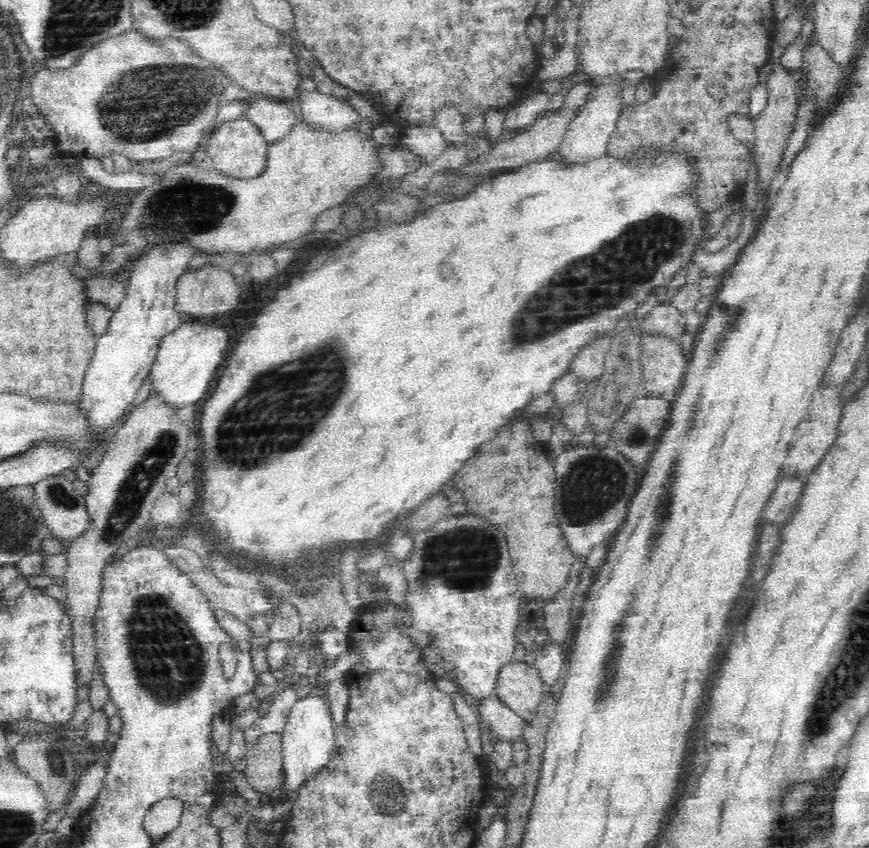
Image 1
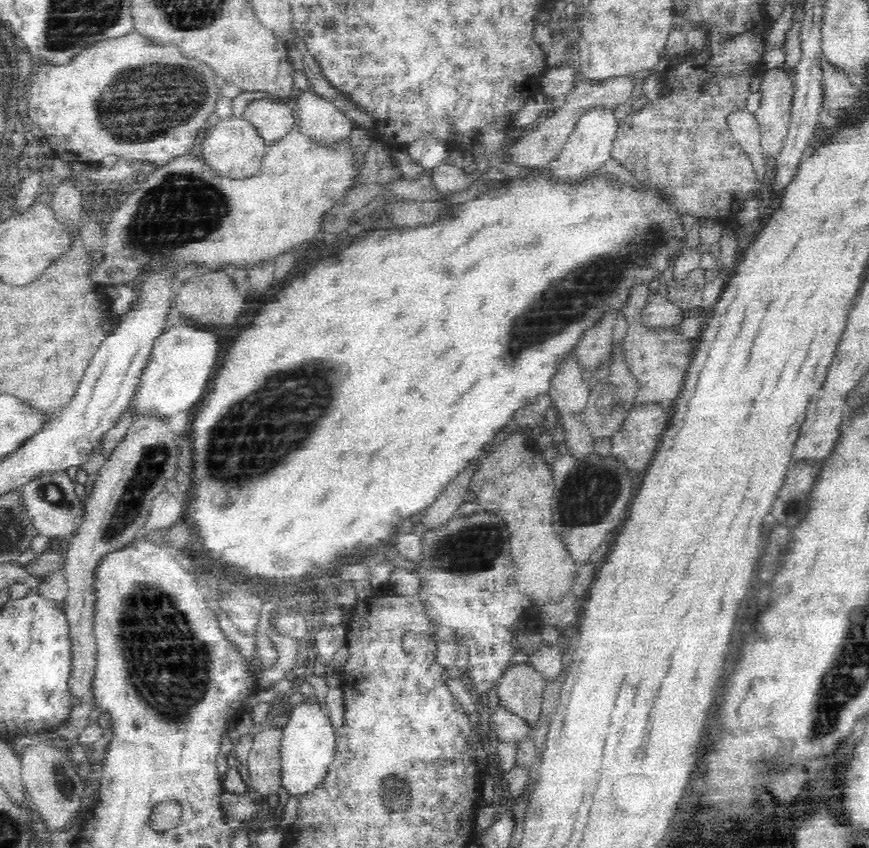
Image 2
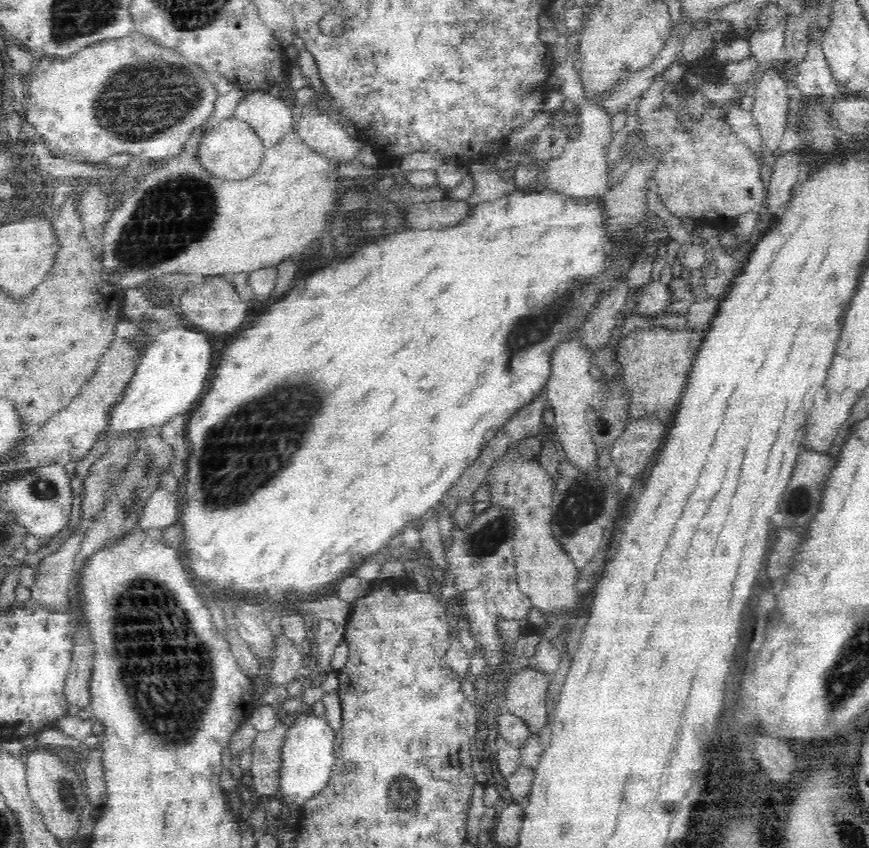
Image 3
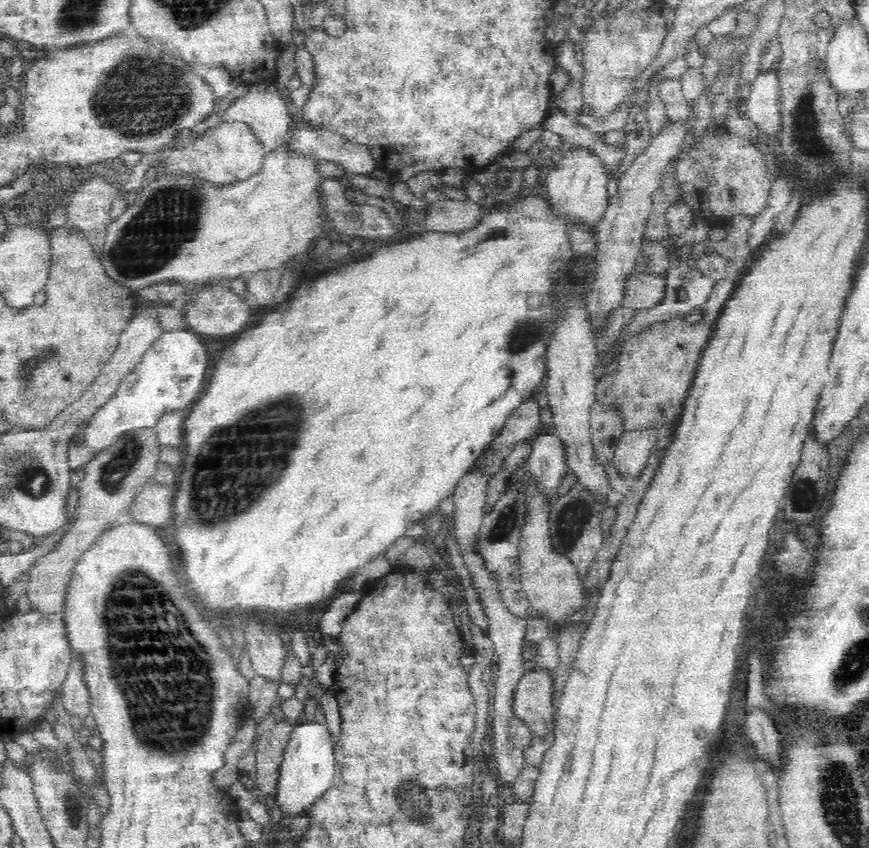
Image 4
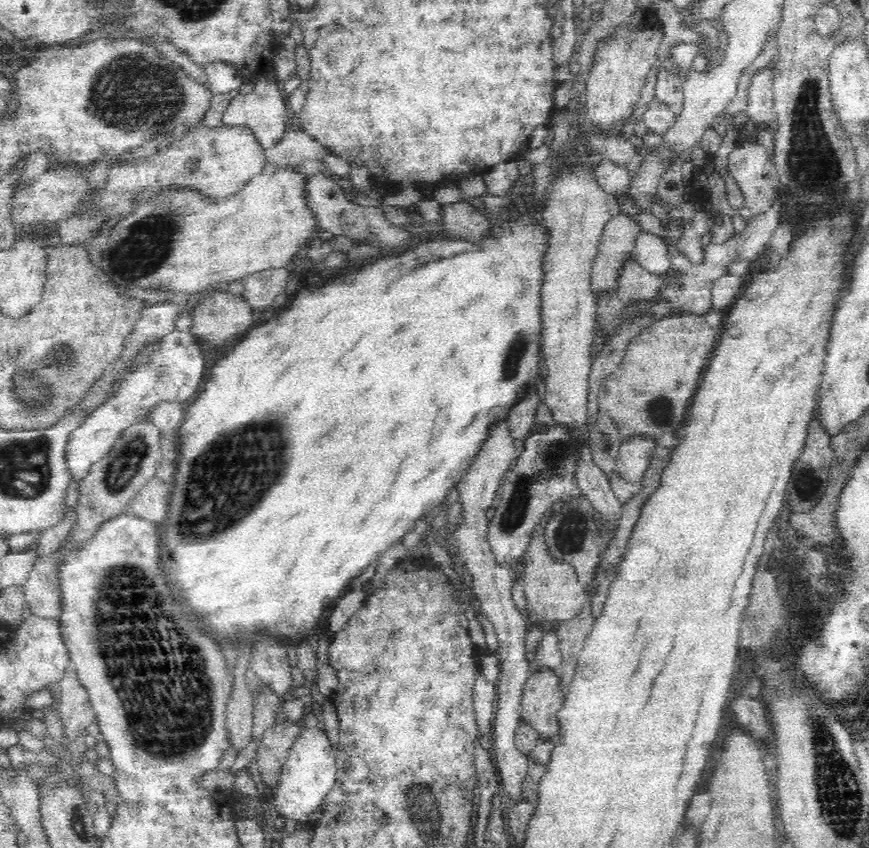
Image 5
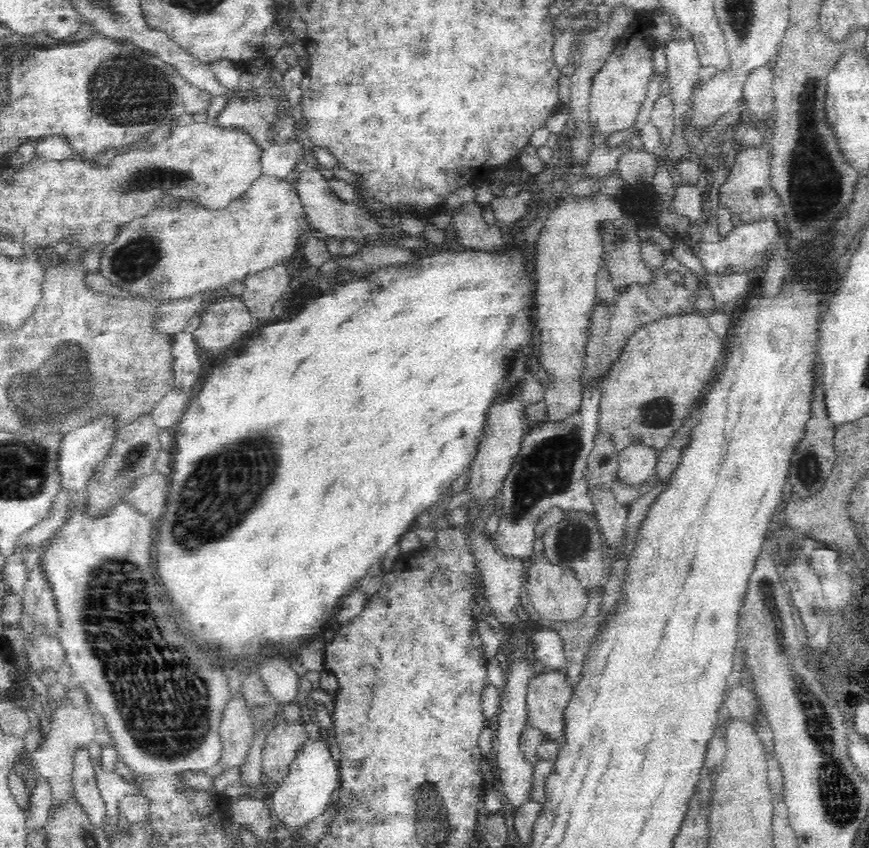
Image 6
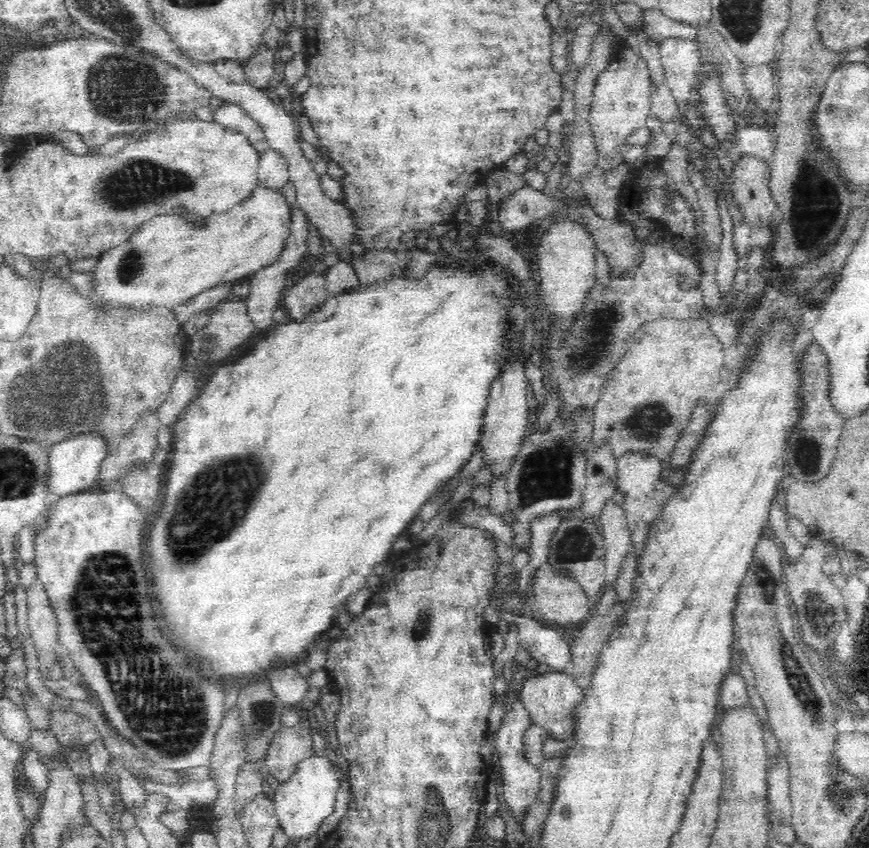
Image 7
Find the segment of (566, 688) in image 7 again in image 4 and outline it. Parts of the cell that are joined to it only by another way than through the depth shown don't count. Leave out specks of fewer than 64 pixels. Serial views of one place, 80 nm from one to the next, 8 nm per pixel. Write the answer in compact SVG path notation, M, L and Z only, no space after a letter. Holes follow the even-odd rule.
M536 669L524 671L514 688L512 711L530 727L534 736L552 733L555 718L552 682L552 674Z

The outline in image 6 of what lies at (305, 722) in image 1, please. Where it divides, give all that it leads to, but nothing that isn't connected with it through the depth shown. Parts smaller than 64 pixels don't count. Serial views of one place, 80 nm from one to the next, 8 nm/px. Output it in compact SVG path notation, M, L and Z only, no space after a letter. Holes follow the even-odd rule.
M325 734L318 740L307 738L288 765L284 780L272 796L273 816L285 824L290 832L300 832L310 820L318 818L338 788L339 763L331 754Z

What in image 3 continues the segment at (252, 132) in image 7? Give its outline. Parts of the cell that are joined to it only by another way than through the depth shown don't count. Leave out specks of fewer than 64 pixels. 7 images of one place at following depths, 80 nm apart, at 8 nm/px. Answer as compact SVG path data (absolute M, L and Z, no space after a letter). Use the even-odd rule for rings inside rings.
M252 90L240 100L234 116L247 122L267 149L294 130L292 106L289 98L274 97L268 91Z

